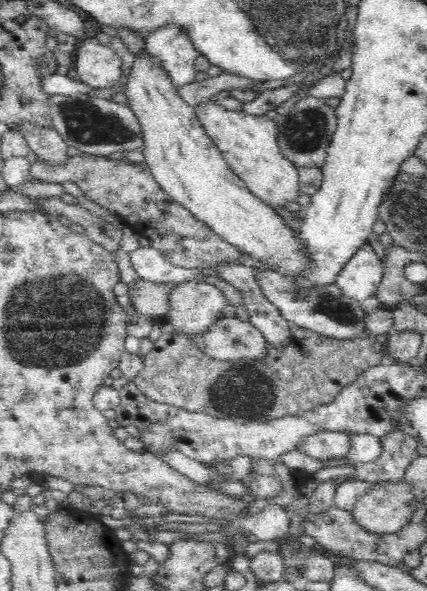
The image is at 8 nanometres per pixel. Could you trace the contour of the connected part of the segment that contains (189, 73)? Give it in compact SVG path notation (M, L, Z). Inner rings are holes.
M167 24L155 28L146 36L144 48L163 61L165 70L176 84L187 84L195 80L194 64L201 53L184 26Z

